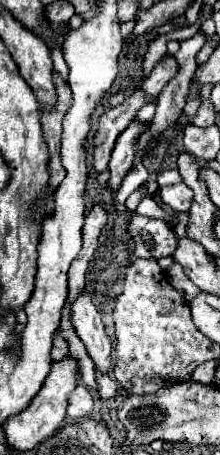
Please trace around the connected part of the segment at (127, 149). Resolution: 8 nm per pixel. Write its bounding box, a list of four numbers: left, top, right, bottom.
[108,123,144,191]

